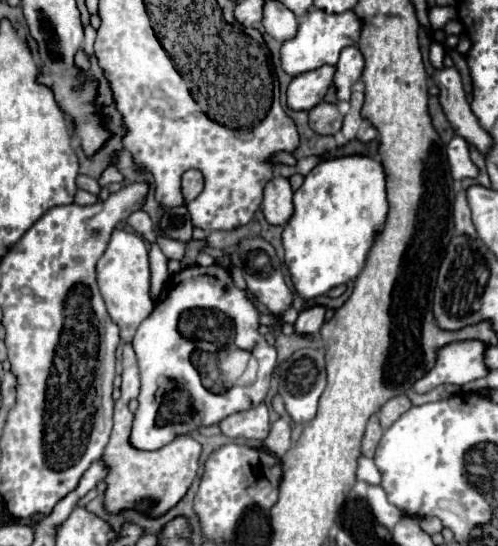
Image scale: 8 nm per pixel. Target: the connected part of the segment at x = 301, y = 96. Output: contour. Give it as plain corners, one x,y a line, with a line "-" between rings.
323,65
319,69
295,75
287,87
287,105
295,111
301,111
301,109
309,111
311,107
323,101
333,81
333,75
335,75
333,65

